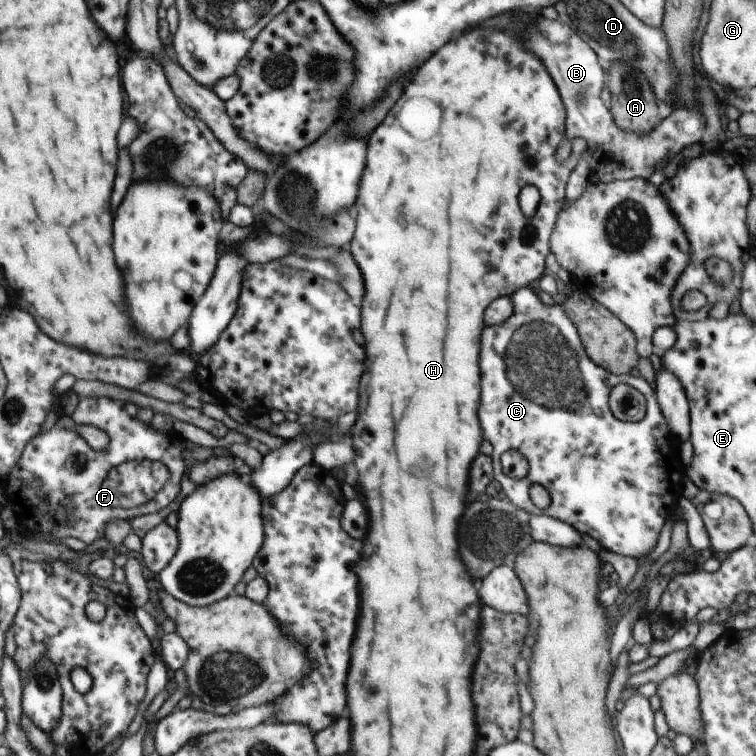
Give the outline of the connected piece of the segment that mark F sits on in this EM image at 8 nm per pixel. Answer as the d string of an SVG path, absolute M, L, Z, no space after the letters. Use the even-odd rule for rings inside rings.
M86 397L85 399L80 399L76 410L70 416L74 426L71 428L56 428L56 426L54 426L49 432L40 433L40 436L35 436L35 438L27 444L22 454L22 458L19 460L18 467L16 467L15 471L12 471L2 483L2 488L5 490L8 498L8 504L10 504L12 510L14 510L18 520L20 521L22 528L20 534L24 534L26 537L43 539L43 534L51 530L52 534L50 534L50 536L54 536L54 539L60 540L61 538L64 539L70 536L70 538L78 538L78 540L82 540L82 542L85 542L88 545L94 542L94 540L104 537L106 524L108 524L110 520L114 520L114 518L123 518L128 520L142 515L151 515L160 512L162 509L166 509L169 504L172 504L172 502L176 500L176 496L178 496L180 491L181 478L196 461L204 462L205 460L209 460L210 457L233 457L233 455L230 455L225 448L220 447L211 449L208 447L197 446L194 450L188 450L185 448L183 443L179 442L177 438L176 440L170 440L170 434L158 432L154 430L150 424L146 425L140 422L137 418L138 410L139 408L132 403L112 400L111 398L104 397ZM75 425L78 427L82 425L92 425L104 430L104 432L106 432L106 434L110 437L107 451L96 452L93 448L90 448L90 445L86 442L86 440L84 440L84 438L82 438L82 435L74 429L76 428Z

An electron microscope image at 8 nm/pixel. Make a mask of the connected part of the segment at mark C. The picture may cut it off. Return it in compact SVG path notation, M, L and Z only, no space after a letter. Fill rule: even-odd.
M526 287L517 290L511 294L514 305L514 312L510 318L507 318L500 326L492 326L492 328L484 328L484 336L482 336L482 346L480 346L480 372L482 372L482 394L480 394L480 408L478 408L478 418L482 420L482 434L486 440L490 441L494 448L492 452L493 475L494 479L502 485L502 492L506 493L508 500L514 503L518 508L528 511L531 515L548 515L549 517L567 522L574 528L577 528L582 534L588 534L597 540L601 546L610 552L623 554L624 556L633 556L638 559L640 556L648 558L650 552L656 548L658 544L658 536L662 526L666 524L666 520L676 512L679 506L679 499L683 496L683 478L686 477L685 467L680 461L678 448L681 441L678 436L674 436L666 418L663 417L654 385L651 385L644 377L634 377L628 375L615 375L605 371L601 366L594 364L585 351L576 325L569 319L565 313L562 304L554 303L554 305L546 305L536 292L534 287ZM624 383L632 388L639 390L647 400L647 411L645 420L635 423L625 423L618 420L610 410L609 394L612 388L617 384ZM507 450L519 450L529 462L528 476L522 480L510 478L503 471L501 463L501 454ZM532 484L542 484L549 492L551 503L548 508L539 509L536 507L528 489Z

